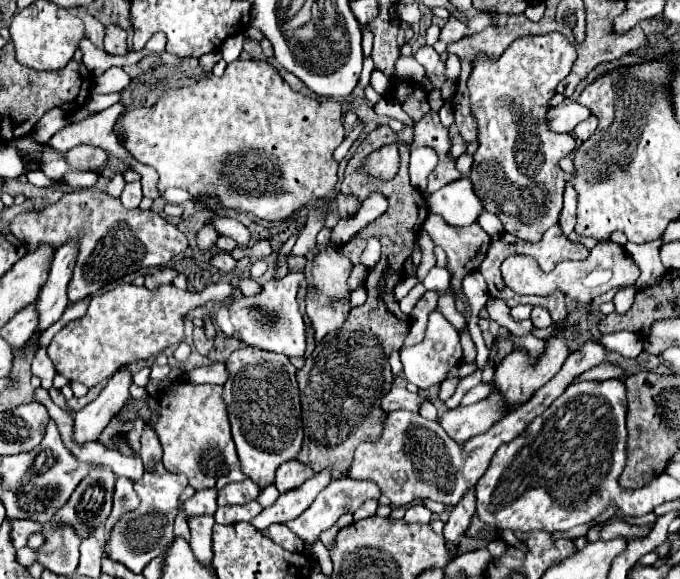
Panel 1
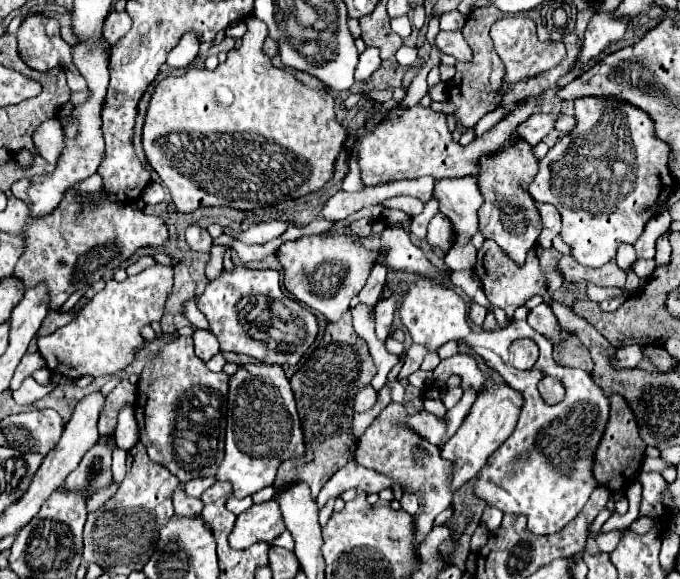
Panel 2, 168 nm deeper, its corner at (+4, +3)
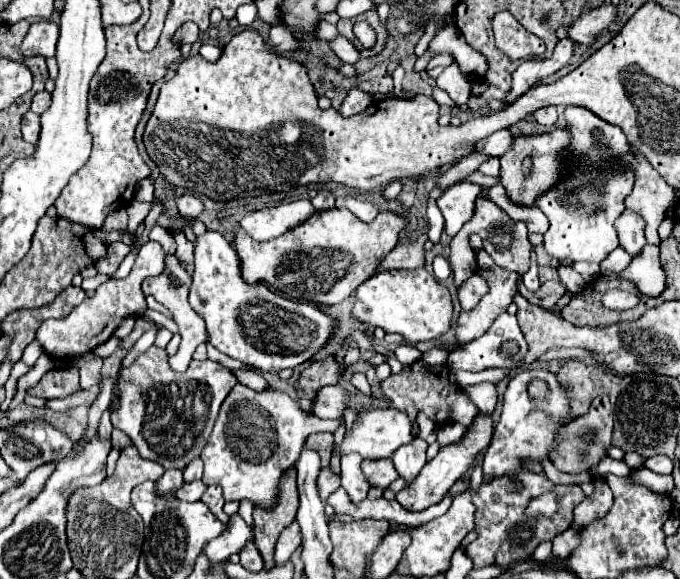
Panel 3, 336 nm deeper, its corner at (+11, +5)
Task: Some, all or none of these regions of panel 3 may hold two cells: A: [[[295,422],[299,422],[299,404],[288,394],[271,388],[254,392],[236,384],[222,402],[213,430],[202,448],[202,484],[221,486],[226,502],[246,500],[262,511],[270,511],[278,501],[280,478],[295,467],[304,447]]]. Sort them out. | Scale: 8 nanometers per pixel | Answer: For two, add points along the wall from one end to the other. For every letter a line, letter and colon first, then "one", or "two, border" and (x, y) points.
A: one

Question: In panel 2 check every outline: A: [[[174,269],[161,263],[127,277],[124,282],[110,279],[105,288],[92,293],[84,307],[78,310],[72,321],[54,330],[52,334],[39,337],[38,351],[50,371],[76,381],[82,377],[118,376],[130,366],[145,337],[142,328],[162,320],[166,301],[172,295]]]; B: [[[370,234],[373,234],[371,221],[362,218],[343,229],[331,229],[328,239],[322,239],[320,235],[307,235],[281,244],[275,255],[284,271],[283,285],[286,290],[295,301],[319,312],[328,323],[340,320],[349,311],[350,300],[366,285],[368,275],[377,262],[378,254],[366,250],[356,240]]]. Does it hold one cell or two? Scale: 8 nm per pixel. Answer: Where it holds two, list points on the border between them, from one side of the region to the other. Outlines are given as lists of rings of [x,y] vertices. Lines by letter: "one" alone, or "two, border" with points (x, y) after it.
A: one
B: one

